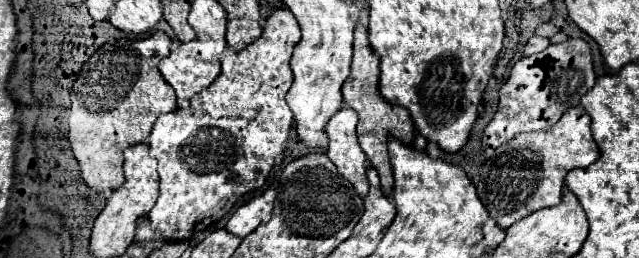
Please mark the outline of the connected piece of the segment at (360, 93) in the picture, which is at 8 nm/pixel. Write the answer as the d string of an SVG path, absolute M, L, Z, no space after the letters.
M358 23L356 39L354 39L354 57L352 57L352 65L350 65L350 77L342 85L342 95L344 95L346 105L356 109L356 113L360 117L358 127L356 127L358 143L362 147L362 151L366 153L370 165L378 171L382 191L386 195L390 195L392 193L392 165L390 165L390 153L388 153L388 139L398 137L404 143L412 143L414 141L414 123L412 123L412 117L406 107L392 105L382 97L382 93L378 89L378 79L380 79L380 57L374 55L374 49L370 47L366 25Z

